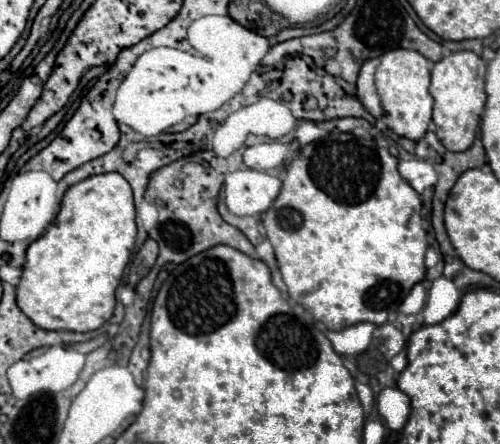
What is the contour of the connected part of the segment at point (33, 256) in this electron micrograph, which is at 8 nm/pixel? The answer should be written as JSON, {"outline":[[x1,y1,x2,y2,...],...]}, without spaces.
{"outline":[[118,172,90,176,70,186,62,198,60,212,48,232,40,236,26,252,18,292,20,310,44,330,72,330,90,332,110,320,114,312,114,292,122,280,124,268,130,262,130,248,134,248,136,226,134,226,134,198,132,188]]}

